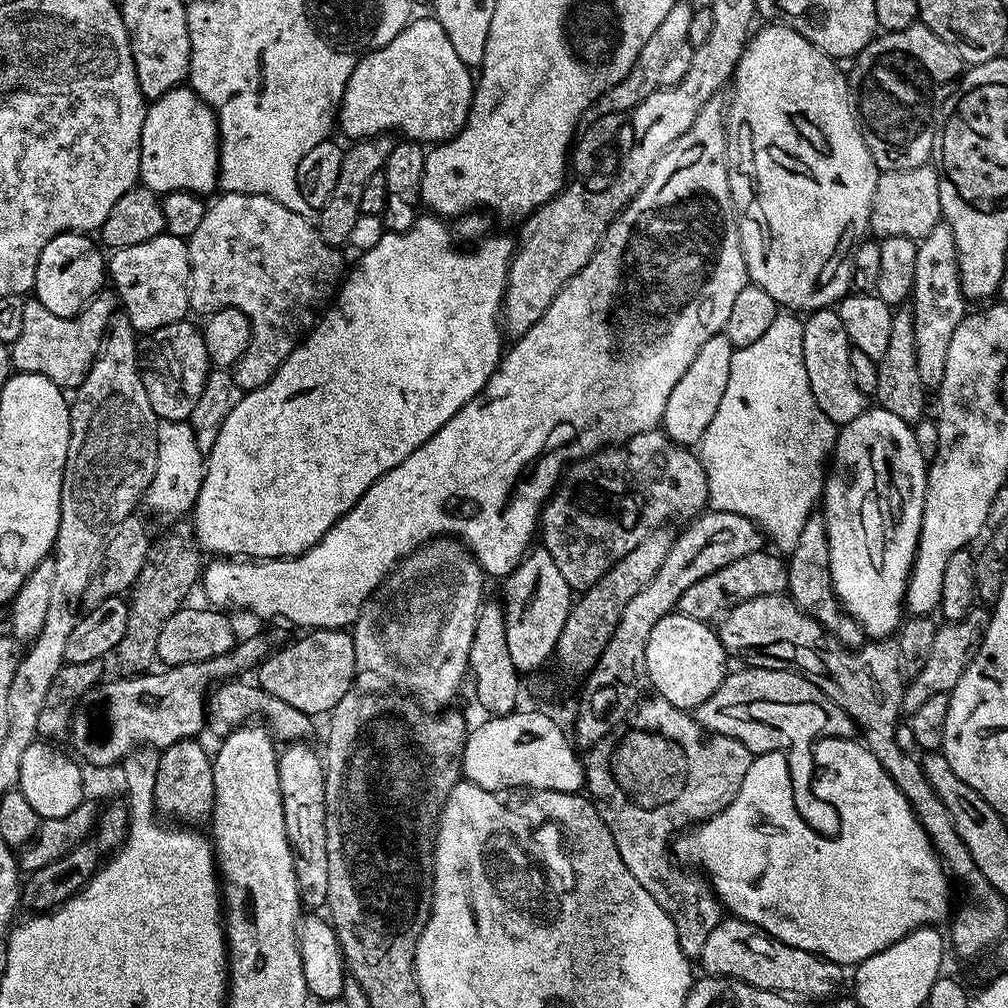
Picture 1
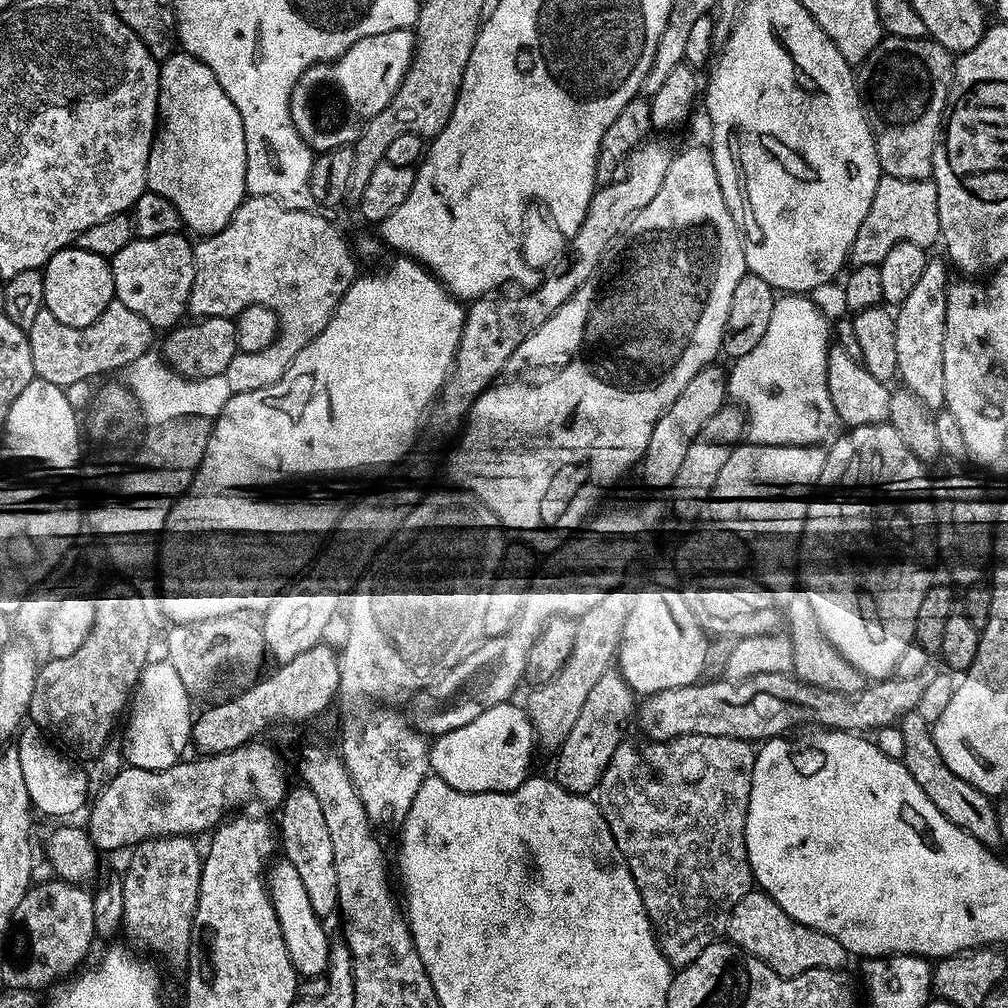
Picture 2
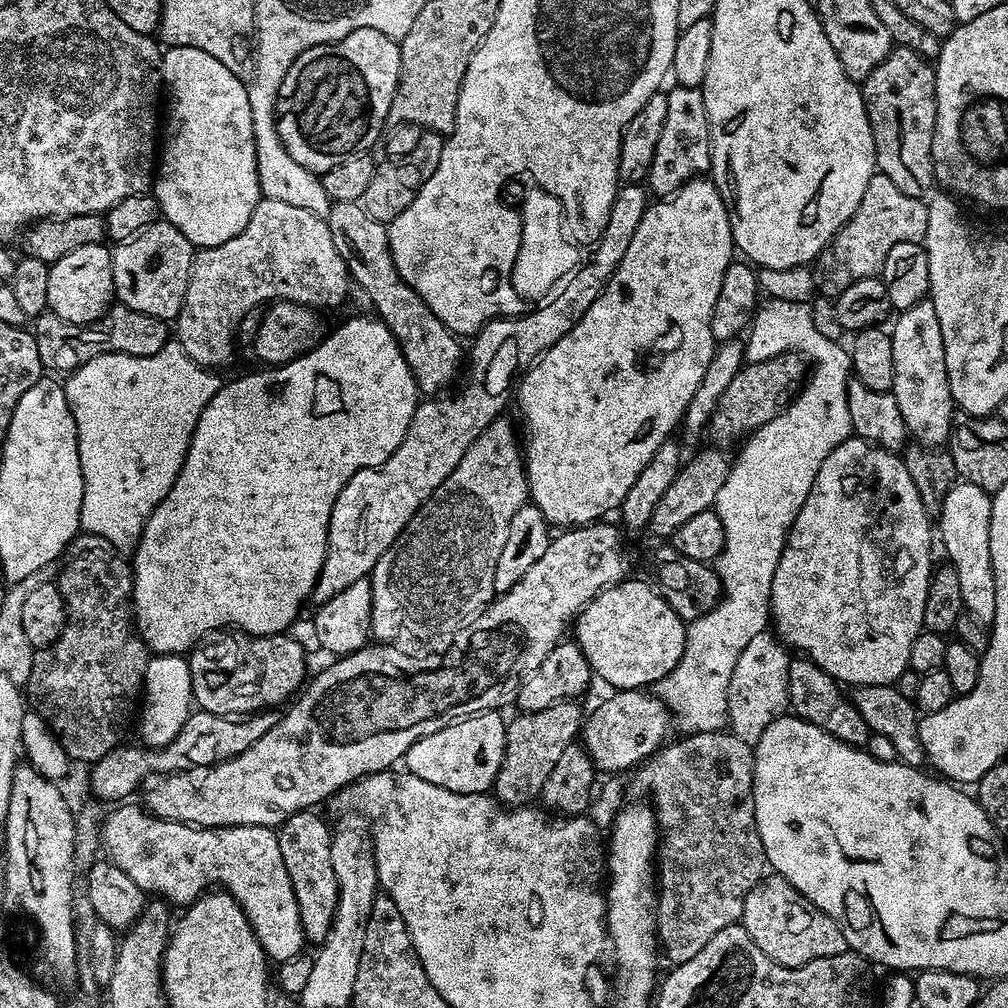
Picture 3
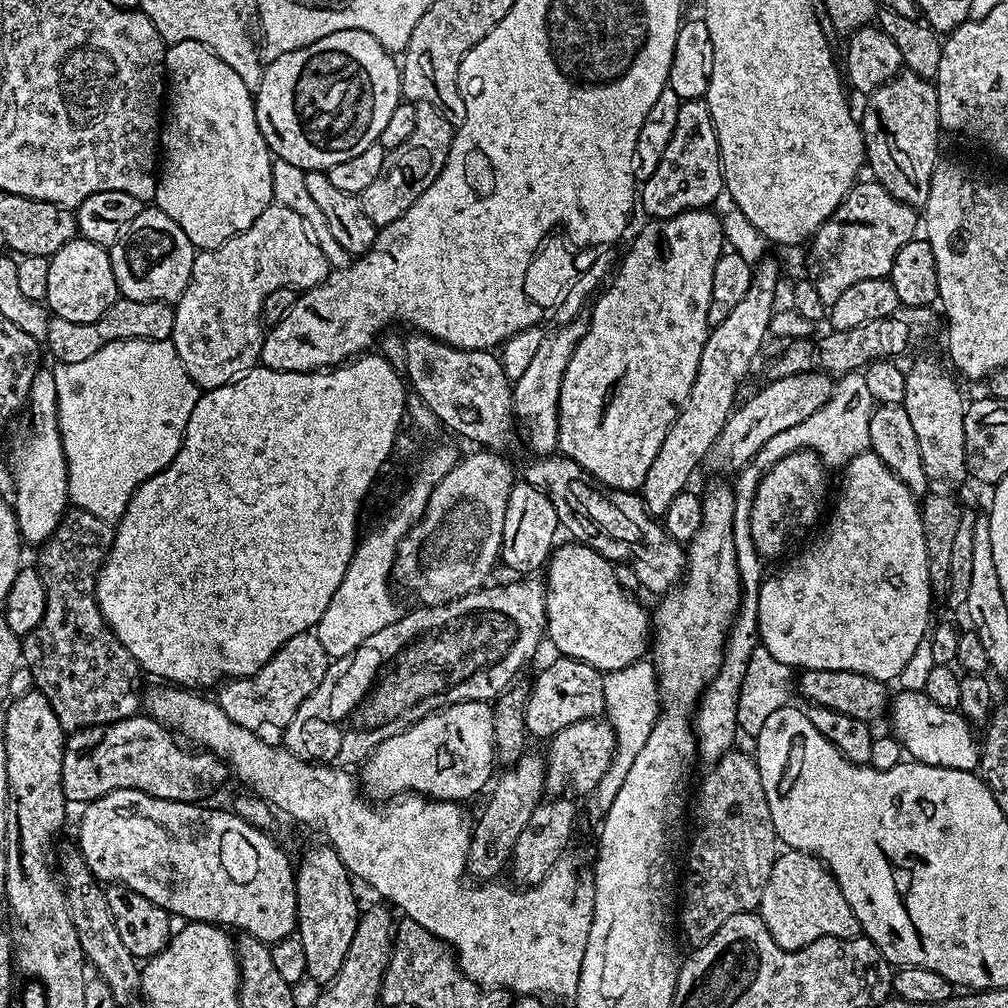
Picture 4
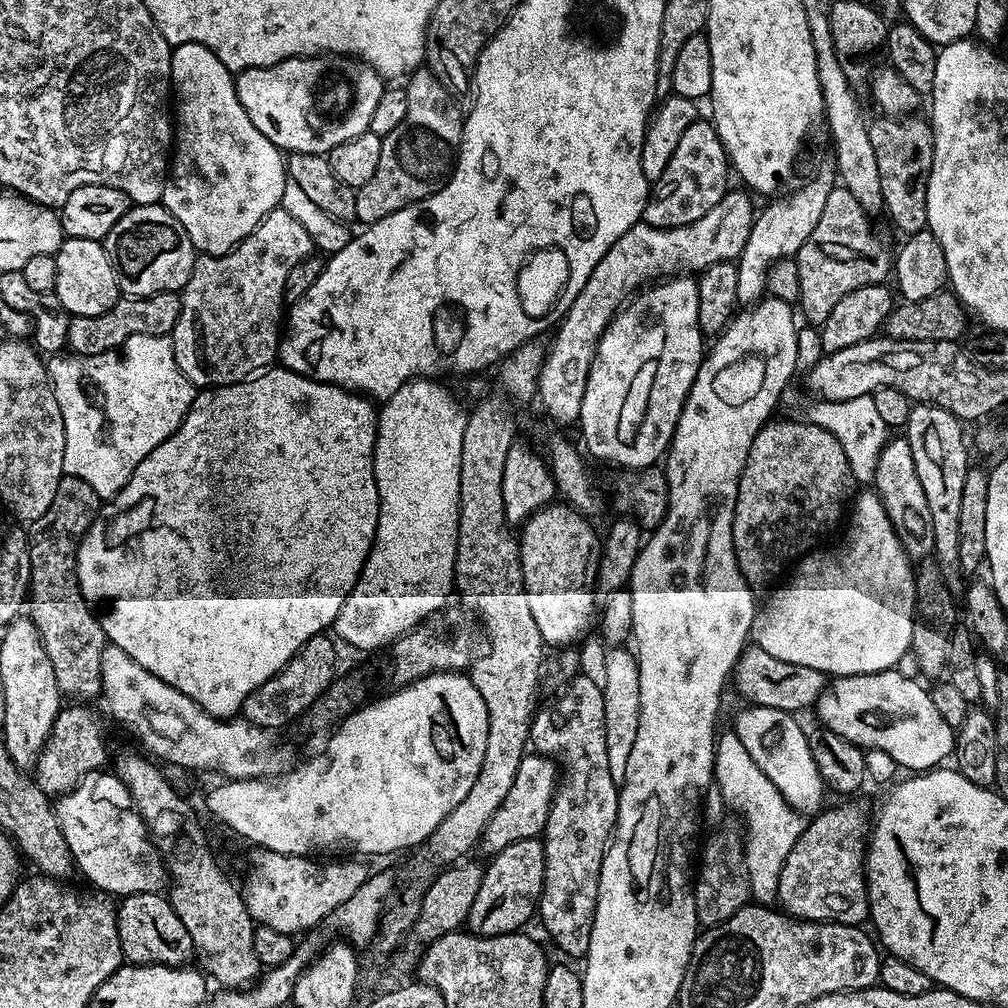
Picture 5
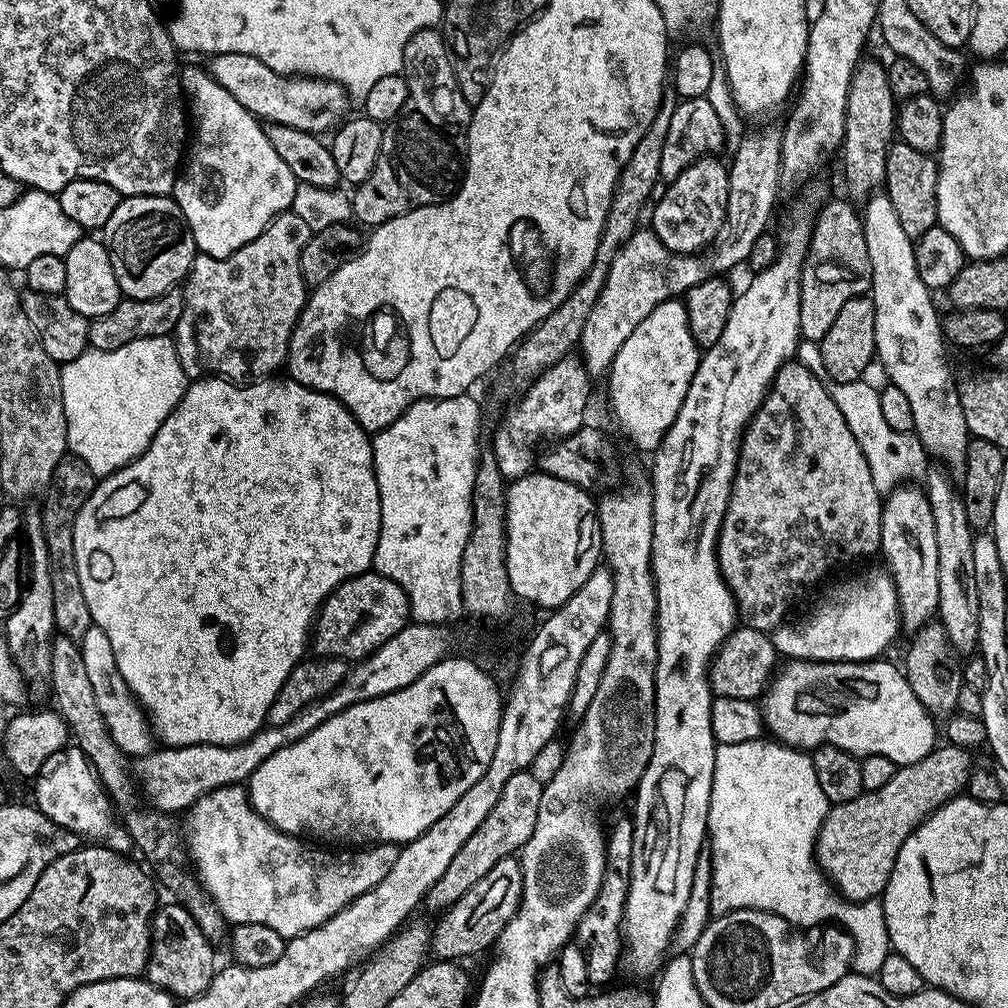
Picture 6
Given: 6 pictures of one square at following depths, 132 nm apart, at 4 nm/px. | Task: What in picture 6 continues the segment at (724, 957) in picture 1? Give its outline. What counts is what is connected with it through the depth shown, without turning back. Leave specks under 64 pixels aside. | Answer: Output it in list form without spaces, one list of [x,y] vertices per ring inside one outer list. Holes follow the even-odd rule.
[[[945,743],[933,748],[926,758],[897,767],[886,786],[864,791],[850,802],[831,805],[817,835],[815,856],[820,870],[845,901],[874,900],[883,893],[902,842],[934,810],[967,789],[974,767],[972,756],[967,748]]]

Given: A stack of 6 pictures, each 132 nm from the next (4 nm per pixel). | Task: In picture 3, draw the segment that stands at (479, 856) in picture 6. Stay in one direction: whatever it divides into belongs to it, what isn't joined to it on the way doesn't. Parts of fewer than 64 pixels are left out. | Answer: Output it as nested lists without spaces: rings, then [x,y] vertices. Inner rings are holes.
[[[625,688],[623,690],[613,691],[611,694],[608,695],[612,696],[606,697],[605,700],[602,701],[601,704],[593,710],[593,712],[589,711],[587,713],[586,719],[584,721],[584,727],[582,729],[582,743],[585,750],[588,751],[588,753],[590,754],[590,758],[592,759],[592,765],[594,765],[595,768],[597,768],[597,770],[599,770],[601,773],[606,772],[604,774],[624,774],[626,773],[624,771],[626,771],[627,768],[629,768],[629,770],[635,769],[637,766],[643,764],[645,760],[655,756],[656,753],[660,751],[662,745],[665,743],[665,741],[669,739],[669,737],[667,738],[668,731],[673,731],[674,719],[667,705],[665,705],[663,701],[661,701],[659,697],[657,697],[651,691],[641,690],[638,688]]]

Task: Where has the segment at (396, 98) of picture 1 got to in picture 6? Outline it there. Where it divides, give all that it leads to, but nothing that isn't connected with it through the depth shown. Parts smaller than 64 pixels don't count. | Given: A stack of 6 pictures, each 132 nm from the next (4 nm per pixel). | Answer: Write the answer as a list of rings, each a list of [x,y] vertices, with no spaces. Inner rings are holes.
[[[218,52],[207,63],[206,71],[209,76],[216,79],[218,86],[222,86],[222,90],[234,94],[236,101],[251,116],[255,116],[268,124],[294,126],[298,130],[325,134],[324,132],[328,131],[331,133],[349,115],[350,97],[348,90],[333,80],[317,80],[315,76],[283,76],[274,70],[270,70],[270,66],[266,66],[266,62],[262,62],[250,54],[238,54],[237,52]]]

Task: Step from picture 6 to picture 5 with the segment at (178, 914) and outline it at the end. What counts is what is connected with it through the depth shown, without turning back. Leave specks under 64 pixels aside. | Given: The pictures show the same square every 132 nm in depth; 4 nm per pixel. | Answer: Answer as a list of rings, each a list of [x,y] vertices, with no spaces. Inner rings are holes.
[[[143,892],[133,896],[123,897],[122,903],[116,908],[116,925],[120,935],[120,945],[124,951],[124,959],[130,964],[161,964],[178,968],[189,963],[193,959],[194,949],[190,934],[186,931],[186,926],[182,926],[182,918],[172,908],[172,901],[167,895],[159,892]]]

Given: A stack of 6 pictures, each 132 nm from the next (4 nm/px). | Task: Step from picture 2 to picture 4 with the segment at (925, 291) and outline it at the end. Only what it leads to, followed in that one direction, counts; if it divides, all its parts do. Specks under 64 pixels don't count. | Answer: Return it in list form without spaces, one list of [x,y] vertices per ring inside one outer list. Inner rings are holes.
[[[920,356],[912,365],[907,365],[904,373],[906,398],[903,405],[906,414],[910,414],[911,424],[914,425],[918,450],[922,454],[922,466],[929,481],[941,480],[944,484],[956,484],[966,476],[963,442],[966,399],[960,393],[959,386],[952,381],[953,373],[945,368],[932,356]]]

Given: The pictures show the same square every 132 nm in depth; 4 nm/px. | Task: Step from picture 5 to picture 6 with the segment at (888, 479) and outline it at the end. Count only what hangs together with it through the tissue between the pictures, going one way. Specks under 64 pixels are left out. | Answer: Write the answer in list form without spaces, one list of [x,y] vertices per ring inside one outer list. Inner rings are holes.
[[[897,486],[883,497],[882,503],[880,552],[896,587],[903,631],[911,634],[937,615],[938,542],[932,536],[934,514],[930,514],[928,493],[920,486]]]

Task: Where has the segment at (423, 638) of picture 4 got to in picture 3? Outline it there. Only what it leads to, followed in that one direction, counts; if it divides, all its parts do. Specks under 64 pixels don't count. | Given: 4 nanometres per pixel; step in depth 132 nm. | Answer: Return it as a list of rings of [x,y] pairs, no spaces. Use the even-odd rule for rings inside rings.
[[[608,523],[581,524],[561,531],[564,532],[561,536],[553,535],[548,541],[546,554],[542,554],[542,558],[538,558],[538,562],[534,562],[534,566],[530,566],[530,570],[526,570],[526,574],[522,574],[522,578],[518,578],[518,582],[514,582],[514,586],[510,586],[510,590],[499,593],[488,607],[477,614],[469,624],[465,624],[451,641],[451,644],[453,643],[452,649],[441,660],[436,660],[433,664],[428,660],[419,660],[418,657],[411,656],[408,652],[403,652],[402,649],[396,648],[400,646],[392,642],[372,642],[360,648],[357,652],[351,652],[348,656],[333,659],[331,661],[333,664],[329,668],[322,669],[317,676],[315,673],[307,681],[303,691],[291,701],[290,707],[287,709],[289,712],[285,716],[281,715],[276,724],[270,730],[266,730],[266,734],[262,734],[262,738],[258,738],[258,742],[254,742],[254,746],[250,746],[250,750],[242,750],[242,754],[238,754],[234,758],[224,760],[220,764],[214,764],[211,768],[197,772],[189,770],[187,772],[173,772],[161,775],[157,779],[160,781],[144,796],[145,801],[143,800],[143,803],[146,805],[147,811],[163,820],[177,820],[183,824],[191,824],[198,828],[262,826],[263,828],[275,829],[283,824],[285,820],[290,819],[295,812],[315,809],[317,807],[315,804],[320,804],[323,800],[330,799],[335,792],[341,791],[340,793],[343,793],[345,789],[355,784],[357,780],[369,776],[371,772],[386,772],[393,766],[399,765],[410,750],[410,746],[414,746],[414,742],[418,742],[422,738],[426,738],[430,734],[456,723],[457,720],[474,716],[477,712],[504,710],[507,704],[509,706],[515,705],[516,695],[520,687],[523,686],[524,680],[531,672],[538,670],[538,666],[542,666],[542,658],[546,658],[546,654],[550,654],[550,650],[554,650],[554,646],[561,643],[563,636],[560,635],[563,634],[564,627],[567,624],[569,627],[576,617],[580,615],[583,608],[603,588],[610,588],[614,584],[619,584],[621,580],[629,575],[628,560],[624,557],[625,538],[621,529],[615,523],[614,525]]]

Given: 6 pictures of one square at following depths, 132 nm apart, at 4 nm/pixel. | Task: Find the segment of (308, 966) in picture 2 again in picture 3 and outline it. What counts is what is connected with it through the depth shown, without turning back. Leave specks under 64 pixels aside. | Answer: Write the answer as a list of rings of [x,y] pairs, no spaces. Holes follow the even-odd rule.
[[[133,802],[121,803],[119,806],[113,807],[111,811],[107,813],[103,823],[102,848],[106,853],[107,859],[111,860],[114,866],[118,866],[118,870],[126,870],[126,875],[128,875],[145,894],[152,895],[153,892],[153,894],[156,895],[153,897],[159,898],[169,905],[175,906],[175,904],[180,904],[179,906],[187,906],[195,902],[200,896],[203,896],[205,892],[219,886],[223,891],[230,893],[230,895],[236,899],[238,906],[242,906],[242,910],[246,914],[246,918],[250,922],[250,926],[254,930],[254,934],[258,938],[258,942],[262,946],[262,950],[269,961],[279,965],[290,958],[301,955],[301,953],[305,951],[306,941],[304,939],[304,931],[302,930],[302,918],[298,914],[298,898],[294,898],[294,886],[290,882],[290,874],[286,874],[286,862],[282,858],[280,838],[273,829],[263,828],[262,826],[198,828],[191,824],[183,824],[177,820],[163,820],[162,818],[153,816],[151,812],[145,810],[139,803],[137,803],[138,805],[132,803]]]

